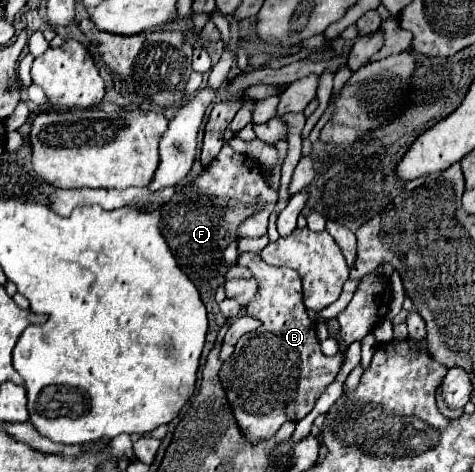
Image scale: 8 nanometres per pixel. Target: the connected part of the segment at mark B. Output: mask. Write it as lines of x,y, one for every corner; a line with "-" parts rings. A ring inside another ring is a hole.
249,252
241,254
237,264
249,268
259,284
257,298
249,302
247,314
257,318
261,326
235,344
235,352
223,362
219,378
241,432
249,442
257,444
263,438
271,438
283,422
299,422
313,410
317,398
337,376
341,354
323,356
315,322
303,306
301,278
295,270
269,266
259,254

